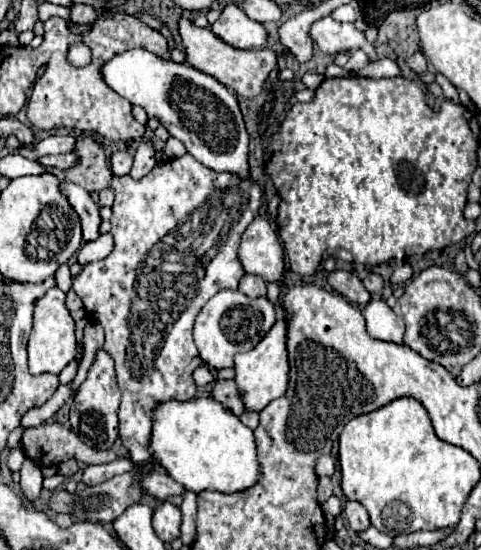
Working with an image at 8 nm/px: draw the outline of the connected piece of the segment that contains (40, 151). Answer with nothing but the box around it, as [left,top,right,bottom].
[16,136,76,160]

